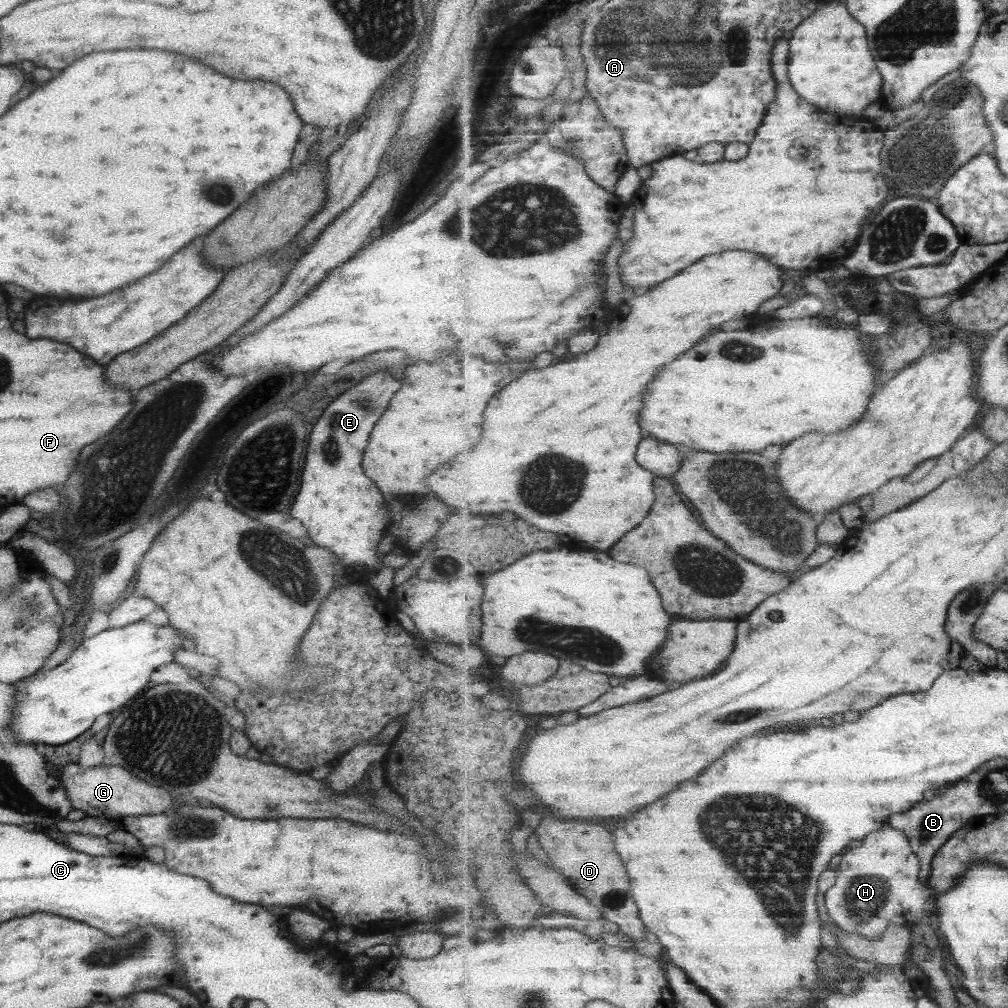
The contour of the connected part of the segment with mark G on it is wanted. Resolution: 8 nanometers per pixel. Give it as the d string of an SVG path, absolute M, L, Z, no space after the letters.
M75 762L63 766L61 778L64 791L72 810L81 810L85 816L103 817L113 821L122 816L165 814L173 808L173 798L165 790L157 790L140 778L129 774L119 766L99 764L87 770L81 770Z

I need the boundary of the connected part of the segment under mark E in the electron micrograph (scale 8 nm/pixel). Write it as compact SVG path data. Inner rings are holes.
M387 372L365 376L326 405L307 441L301 490L294 498L290 515L306 528L313 544L331 550L337 558L336 567L345 568L346 576L380 564L381 555L375 550L389 524L389 512L375 484L363 474L361 460L371 428L399 388L401 384Z

